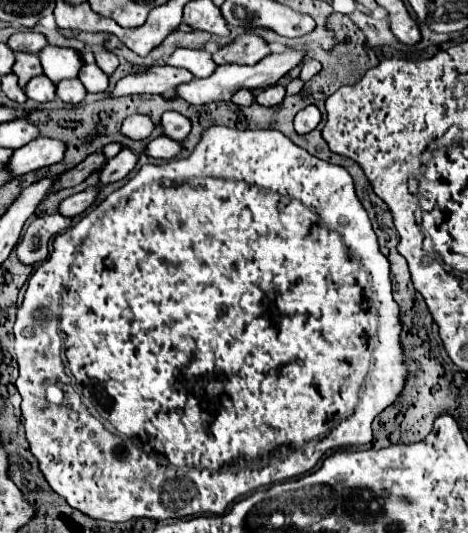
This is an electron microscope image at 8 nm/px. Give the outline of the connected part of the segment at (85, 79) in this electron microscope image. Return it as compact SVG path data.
M83 64L77 78L83 82L87 92L105 92L109 84L109 76L103 74L97 64Z

